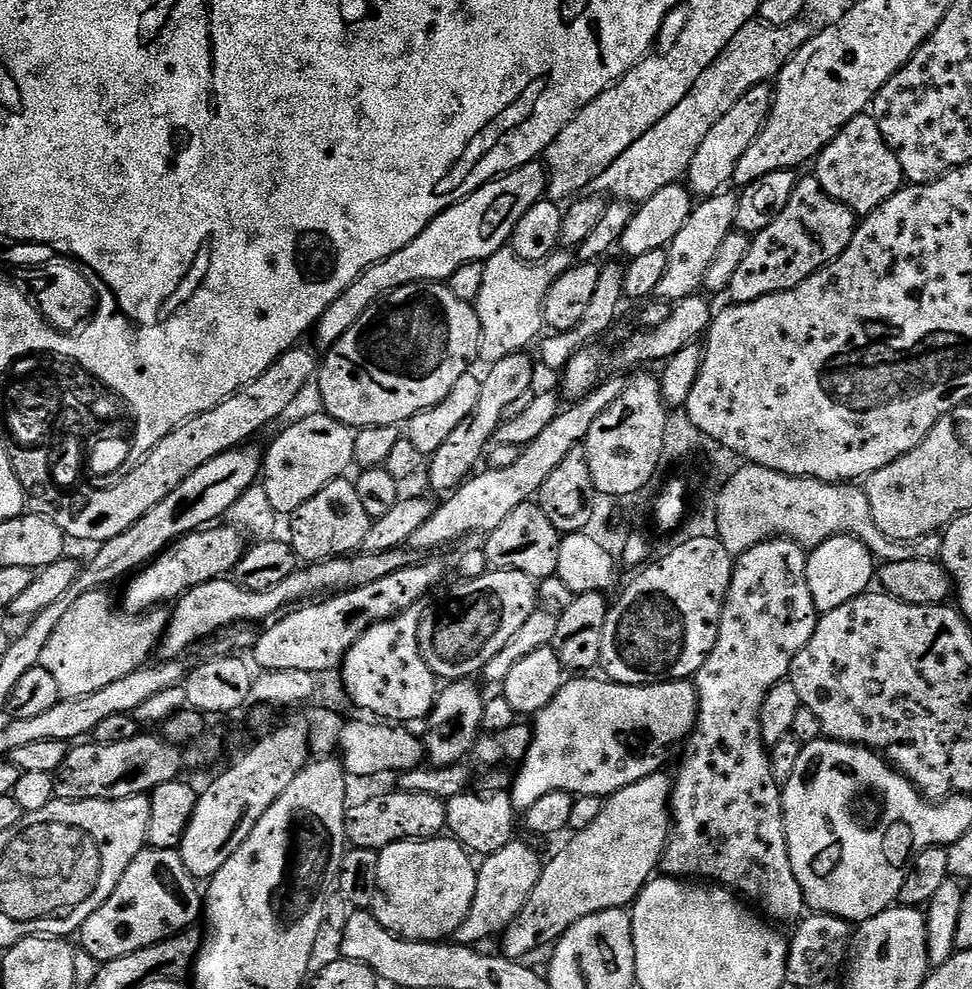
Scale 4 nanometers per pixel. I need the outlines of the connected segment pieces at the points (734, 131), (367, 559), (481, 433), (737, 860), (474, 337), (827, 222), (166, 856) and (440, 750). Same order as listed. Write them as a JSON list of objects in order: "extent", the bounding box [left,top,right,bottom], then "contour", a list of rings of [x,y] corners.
[{"extent":[686,84,774,198],"contour":[[[760,84],[757,88],[751,88],[718,122],[714,122],[710,134],[706,134],[706,139],[702,141],[702,146],[698,146],[698,154],[694,154],[694,162],[690,162],[686,184],[697,197],[707,198],[715,196],[727,184],[733,183],[732,175],[736,169],[736,160],[750,150],[750,146],[758,138],[758,134],[764,128],[764,123],[768,121],[768,116],[772,112],[772,102],[774,92],[768,84]]]},{"extent":[158,554,390,661],"contour":[[[360,554],[360,555],[357,555],[355,558],[337,558],[337,559],[334,559],[334,560],[326,560],[326,561],[323,561],[315,566],[312,566],[312,567],[309,567],[307,570],[309,571],[308,572],[308,576],[304,576],[302,577],[303,575],[299,576],[299,575],[294,575],[294,576],[291,576],[290,578],[286,578],[286,582],[282,582],[281,584],[279,584],[278,586],[274,586],[273,588],[268,588],[265,592],[247,592],[245,588],[242,588],[240,587],[239,584],[236,583],[235,579],[232,579],[232,578],[221,578],[219,580],[211,580],[211,582],[209,583],[206,583],[206,584],[200,584],[198,585],[198,587],[196,588],[192,588],[191,591],[189,592],[185,592],[183,596],[179,597],[179,599],[177,599],[175,601],[175,604],[174,604],[174,607],[176,607],[176,609],[171,609],[171,612],[170,612],[170,617],[168,619],[168,627],[164,629],[164,639],[160,641],[159,645],[158,645],[158,656],[159,656],[159,659],[161,661],[167,661],[167,660],[179,660],[181,659],[181,657],[183,657],[185,654],[183,653],[184,651],[187,650],[187,648],[192,648],[195,646],[195,644],[200,644],[203,642],[203,640],[208,640],[210,639],[209,641],[211,641],[213,639],[213,637],[215,637],[217,634],[220,634],[220,633],[223,633],[225,630],[228,630],[228,629],[224,629],[223,628],[228,628],[231,626],[231,624],[240,624],[240,625],[236,625],[236,626],[248,626],[248,623],[251,622],[251,620],[264,620],[264,621],[267,621],[269,618],[272,618],[272,617],[275,617],[277,615],[277,613],[279,613],[281,611],[281,609],[279,610],[280,607],[283,606],[283,604],[288,604],[291,602],[291,600],[296,600],[299,598],[299,596],[304,596],[307,594],[307,592],[316,592],[319,590],[319,588],[336,588],[336,589],[332,589],[332,590],[353,590],[355,588],[358,588],[358,587],[361,587],[373,580],[380,580],[383,576],[387,576],[390,572],[390,566],[388,566],[388,560],[389,560],[389,557],[387,555],[384,555],[384,554]]]},{"extent":[426,354,537,494],"contour":[[[517,354],[502,358],[487,369],[488,377],[485,375],[482,380],[482,398],[474,410],[472,419],[460,426],[446,440],[446,446],[442,446],[442,450],[438,450],[430,458],[426,473],[428,472],[428,480],[432,483],[434,491],[444,492],[443,494],[451,493],[477,471],[476,463],[479,460],[481,463],[485,459],[496,431],[501,424],[505,423],[506,410],[510,410],[510,406],[514,406],[514,402],[524,400],[533,391],[533,389],[531,390],[532,379],[536,376],[537,368],[534,360],[533,364],[528,354]]]},{"extent":[659,538,818,922],"contour":[[[777,538],[754,546],[749,552],[743,552],[742,555],[735,557],[732,577],[730,578],[730,590],[724,599],[724,609],[720,615],[718,638],[714,642],[714,650],[710,650],[706,662],[697,670],[694,677],[696,686],[696,722],[691,736],[688,737],[682,748],[682,752],[685,752],[684,761],[680,764],[680,777],[677,775],[674,780],[674,791],[670,805],[672,810],[672,831],[668,834],[668,844],[664,847],[664,856],[660,859],[659,866],[659,871],[665,877],[685,882],[707,882],[712,886],[726,888],[733,894],[739,894],[745,901],[751,902],[753,905],[756,903],[757,906],[755,905],[755,907],[772,922],[780,922],[776,920],[792,920],[791,922],[796,922],[806,912],[804,895],[794,878],[794,872],[788,857],[786,838],[784,837],[784,810],[780,806],[782,788],[781,785],[774,782],[770,752],[760,733],[760,707],[766,698],[766,694],[775,684],[781,683],[791,673],[794,658],[800,653],[802,646],[806,646],[806,642],[810,642],[818,619],[818,613],[810,598],[808,583],[804,577],[801,565],[799,563],[796,565],[792,561],[796,556],[796,552],[798,553],[798,546],[793,540]]]},{"extent":[318,282,480,430],"contour":[[[425,282],[395,288],[370,305],[344,337],[327,349],[328,357],[323,357],[318,368],[323,411],[353,430],[403,425],[414,414],[438,406],[454,390],[454,382],[469,375],[468,367],[477,363],[479,354],[480,323],[475,307],[450,294],[447,283]]]},{"extent":[727,175,857,303],"contour":[[[801,175],[782,214],[778,214],[778,218],[774,218],[766,230],[752,237],[750,250],[746,258],[742,258],[742,266],[738,266],[728,287],[727,295],[731,303],[754,302],[763,296],[797,288],[806,282],[806,278],[821,272],[843,254],[846,246],[850,246],[857,227],[857,213],[849,210],[842,202],[830,198],[830,194],[822,190],[815,175]]]},{"extent":[78,847,202,962],"contour":[[[145,847],[143,852],[136,855],[134,862],[130,862],[126,874],[122,874],[114,894],[110,894],[110,898],[106,898],[106,902],[102,902],[102,906],[98,906],[98,910],[94,910],[90,918],[86,918],[78,933],[79,947],[97,962],[103,962],[134,954],[138,950],[150,947],[151,944],[169,939],[173,934],[180,934],[176,932],[190,927],[199,916],[201,919],[202,892],[196,887],[198,881],[190,874],[190,870],[186,870],[177,849]]]},{"extent":[422,679,486,768],"contour":[[[471,679],[457,680],[445,683],[439,689],[432,713],[426,717],[428,729],[422,732],[422,752],[431,767],[452,768],[475,753],[476,742],[482,735],[486,703],[486,696],[480,693],[481,685],[477,684]]]}]

